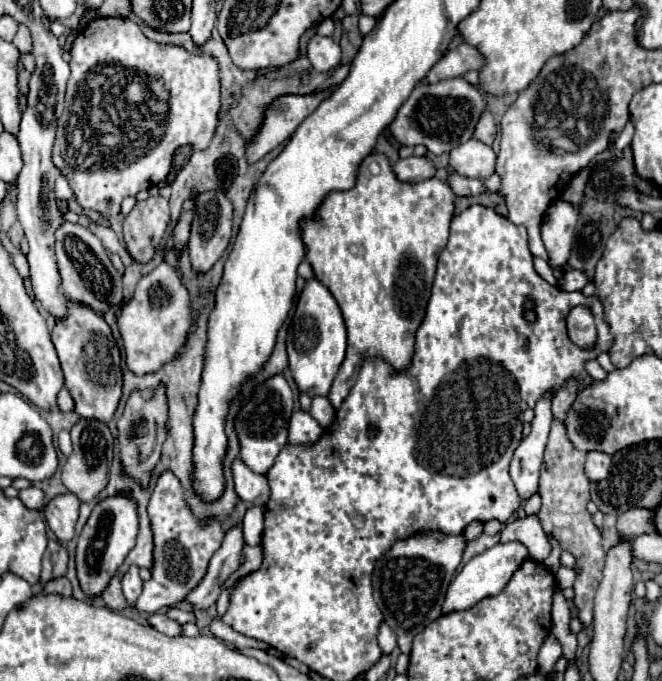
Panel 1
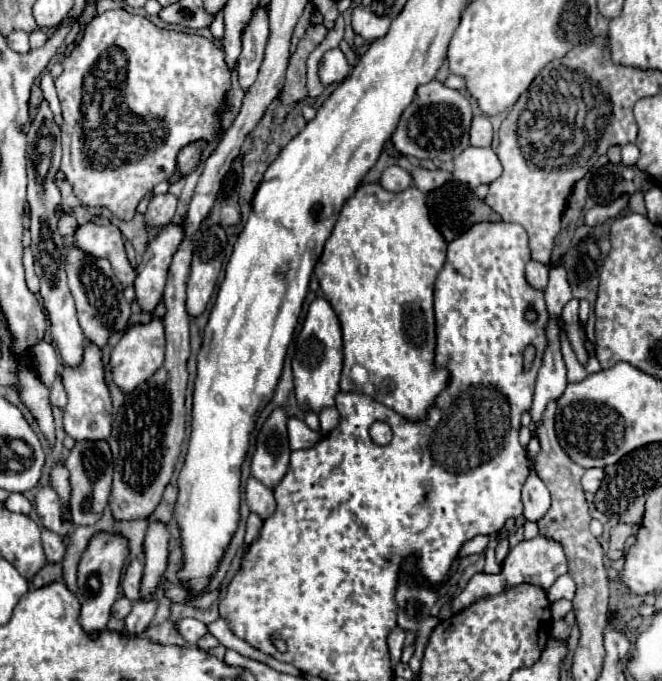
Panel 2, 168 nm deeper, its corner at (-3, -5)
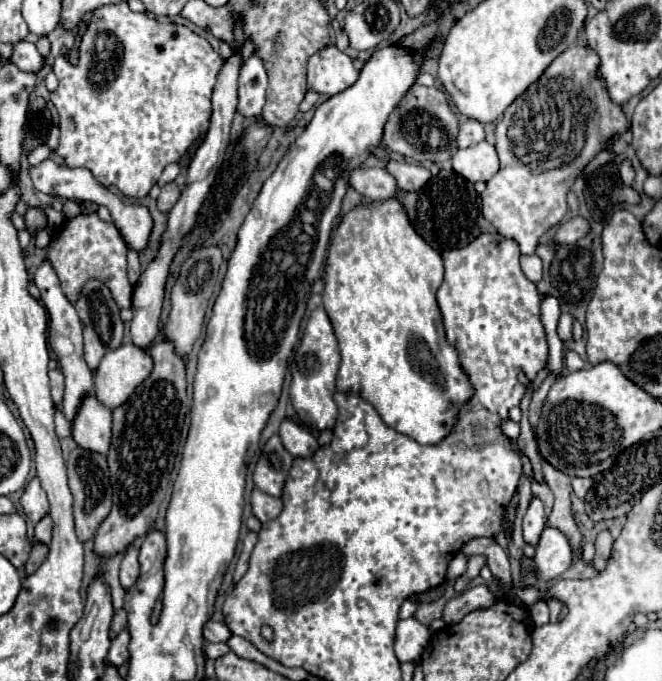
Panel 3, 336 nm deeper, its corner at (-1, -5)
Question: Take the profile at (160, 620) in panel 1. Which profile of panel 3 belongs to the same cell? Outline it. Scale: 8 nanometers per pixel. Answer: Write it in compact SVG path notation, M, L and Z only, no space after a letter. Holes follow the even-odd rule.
M209 621L205 625L205 631L203 633L205 633L205 639L207 641L213 641L213 643L219 643L219 641L225 643L233 635L225 623L217 623L217 621Z

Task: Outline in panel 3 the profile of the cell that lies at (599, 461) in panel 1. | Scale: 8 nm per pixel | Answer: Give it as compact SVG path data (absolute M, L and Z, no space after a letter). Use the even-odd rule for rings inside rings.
M575 477L575 479L571 481L571 485L573 485L573 493L575 493L579 499L583 499L583 497L587 495L587 491L591 489L593 481L591 481L591 479L579 479L579 477Z

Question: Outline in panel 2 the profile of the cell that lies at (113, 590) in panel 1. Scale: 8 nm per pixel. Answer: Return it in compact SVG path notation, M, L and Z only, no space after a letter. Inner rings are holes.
M119 597L119 599L115 601L113 609L111 609L111 615L117 617L117 619L125 619L125 617L129 615L131 607L133 607L133 603L131 603L127 597Z

